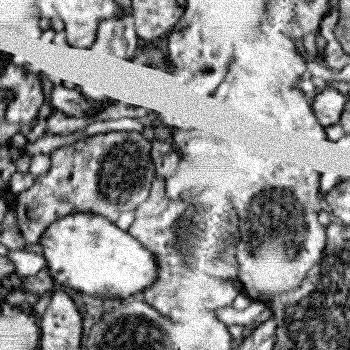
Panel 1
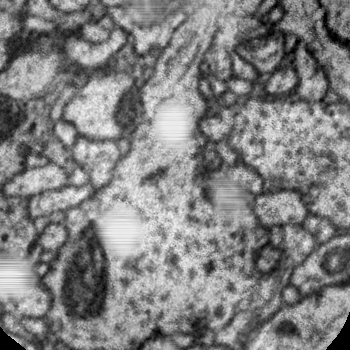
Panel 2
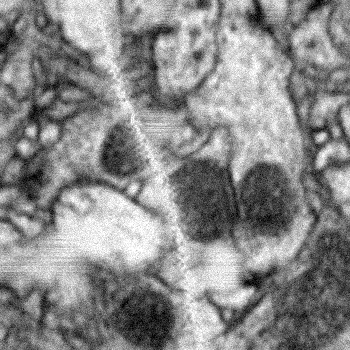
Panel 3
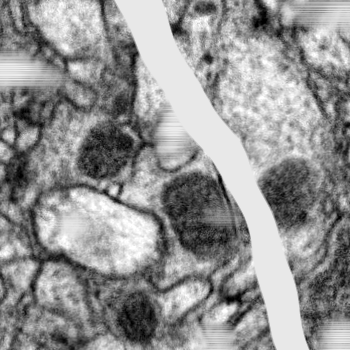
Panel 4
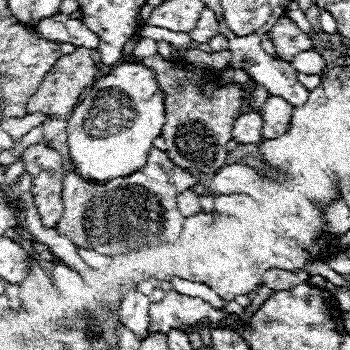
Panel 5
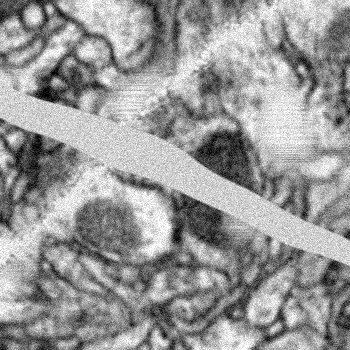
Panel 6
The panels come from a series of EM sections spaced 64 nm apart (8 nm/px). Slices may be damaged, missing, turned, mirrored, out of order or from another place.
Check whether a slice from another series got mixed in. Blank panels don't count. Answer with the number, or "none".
2

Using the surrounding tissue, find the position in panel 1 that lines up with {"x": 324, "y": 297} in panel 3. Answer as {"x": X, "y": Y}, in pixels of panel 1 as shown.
{"x": 333, "y": 314}

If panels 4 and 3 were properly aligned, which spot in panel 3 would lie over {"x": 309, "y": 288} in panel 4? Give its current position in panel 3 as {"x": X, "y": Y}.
{"x": 294, "y": 287}

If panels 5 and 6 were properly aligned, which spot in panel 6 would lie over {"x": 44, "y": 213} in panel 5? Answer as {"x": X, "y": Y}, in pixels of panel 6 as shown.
{"x": 210, "y": 281}

